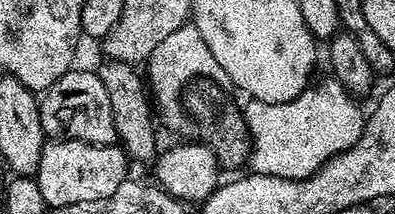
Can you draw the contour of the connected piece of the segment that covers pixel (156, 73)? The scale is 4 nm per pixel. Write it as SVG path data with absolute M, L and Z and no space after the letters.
M189 22L184 24L170 38L162 38L158 46L148 55L146 61L146 84L150 89L151 99L154 101L154 108L157 113L164 115L168 128L174 130L179 124L190 124L188 115L184 113L184 96L180 96L180 88L184 88L184 80L188 76L197 76L199 80L208 76L210 82L217 88L224 90L229 87L228 75L222 66L210 54L210 46L202 42L202 34L196 29L196 25Z

